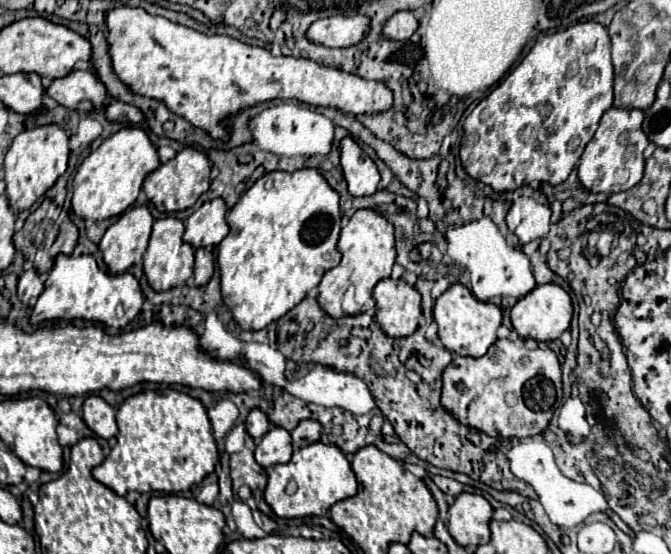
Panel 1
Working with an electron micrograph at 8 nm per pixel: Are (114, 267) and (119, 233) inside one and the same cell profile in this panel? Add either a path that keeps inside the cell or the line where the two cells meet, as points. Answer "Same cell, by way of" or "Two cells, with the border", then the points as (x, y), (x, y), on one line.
Same cell, by way of (124, 250)

